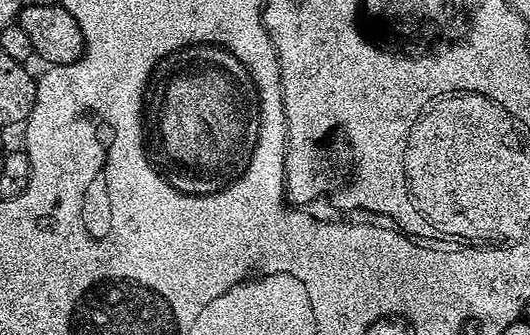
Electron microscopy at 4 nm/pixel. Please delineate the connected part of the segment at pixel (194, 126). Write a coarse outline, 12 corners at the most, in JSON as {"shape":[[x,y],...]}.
{"shape":[[184,47],[146,95],[151,154],[187,195],[248,168],[260,94],[225,47]]}

